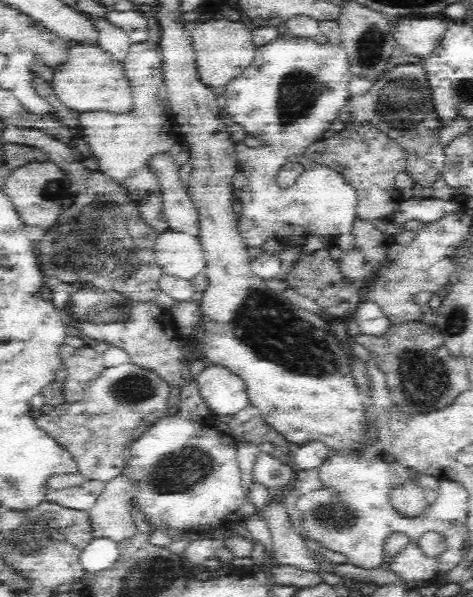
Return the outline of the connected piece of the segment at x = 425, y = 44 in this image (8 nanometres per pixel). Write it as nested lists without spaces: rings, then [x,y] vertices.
[[[420,17],[395,21],[396,44],[413,57],[426,59],[437,48],[448,20]]]

